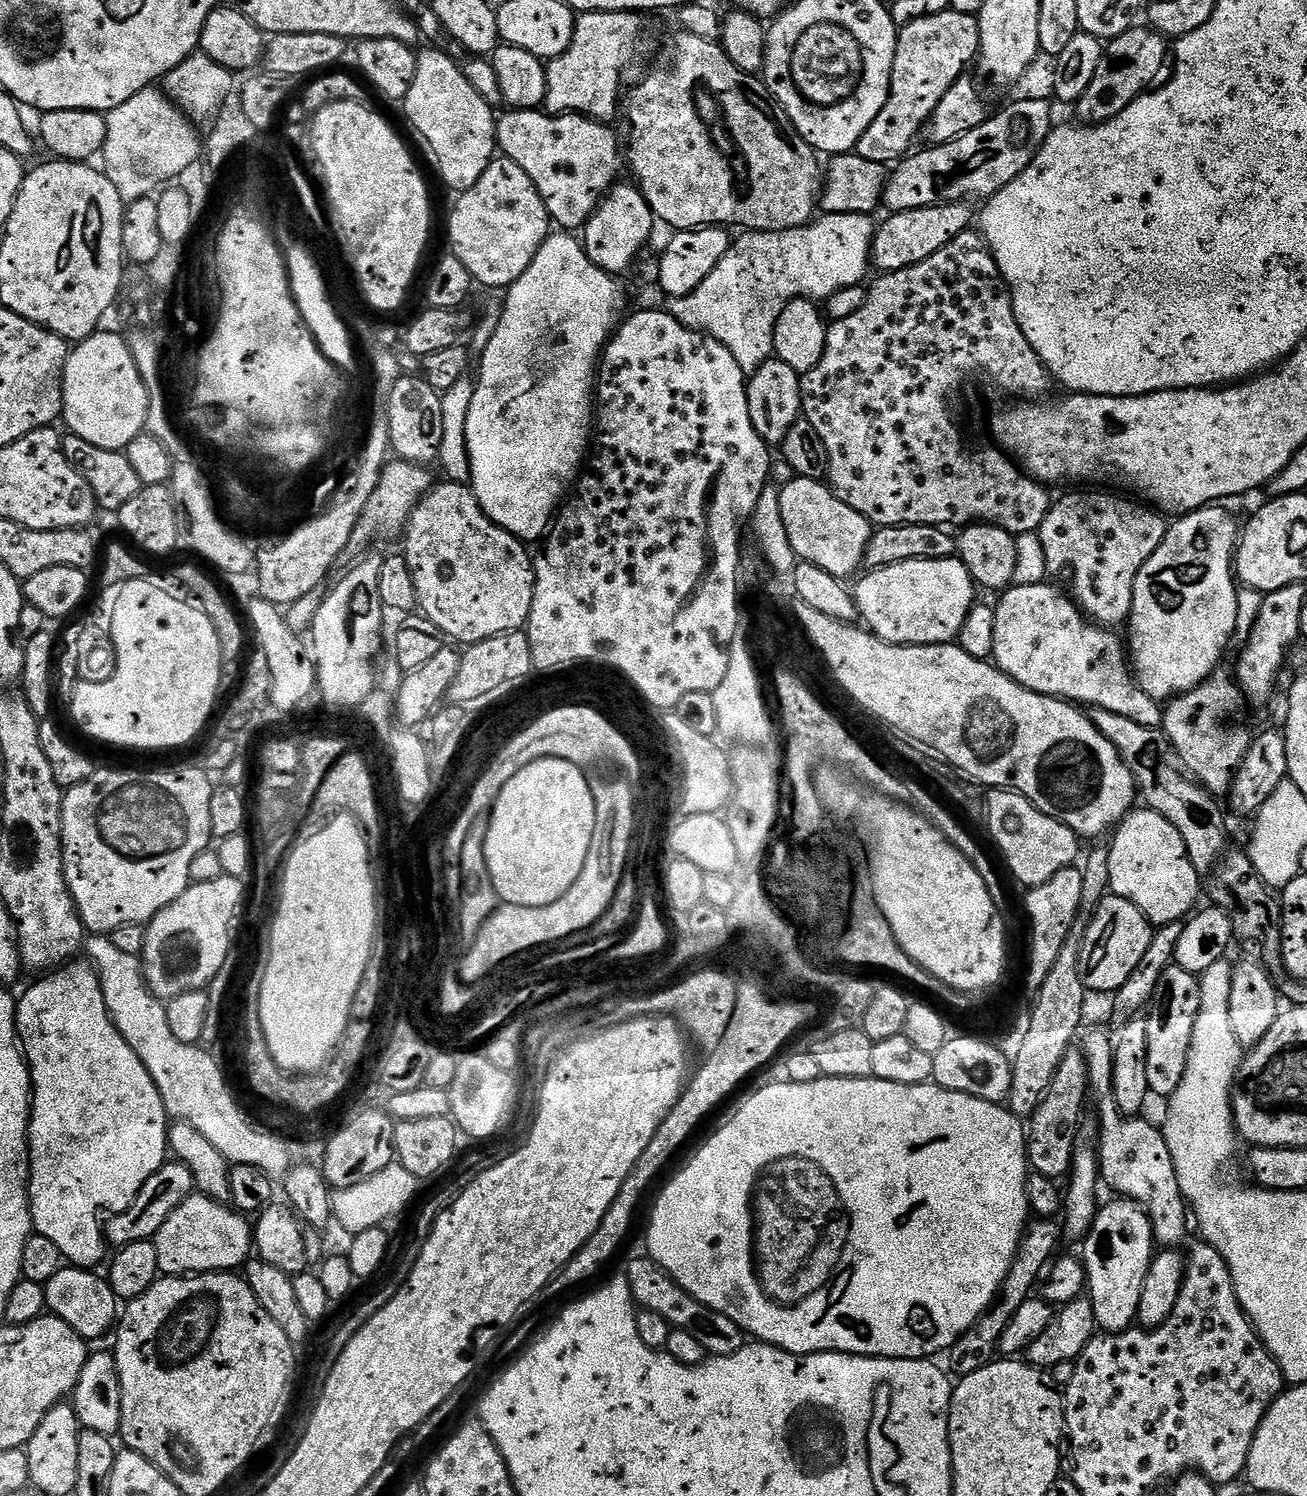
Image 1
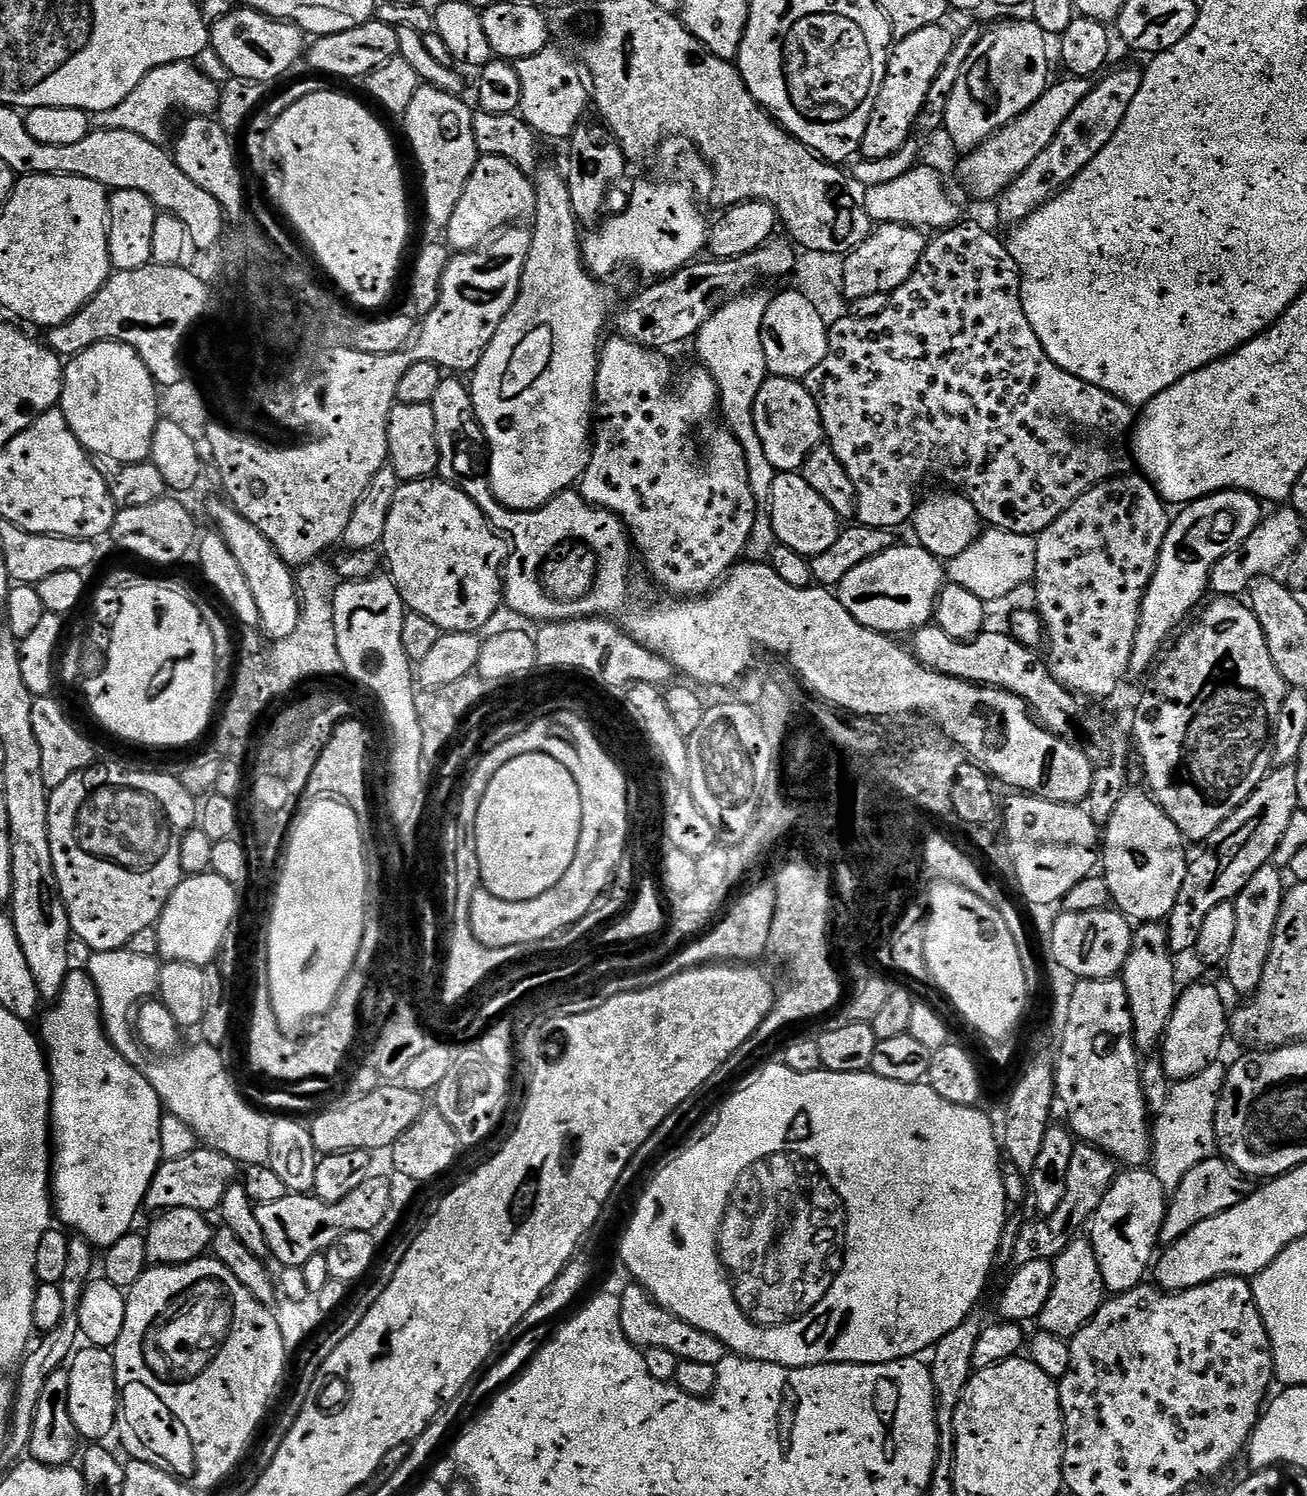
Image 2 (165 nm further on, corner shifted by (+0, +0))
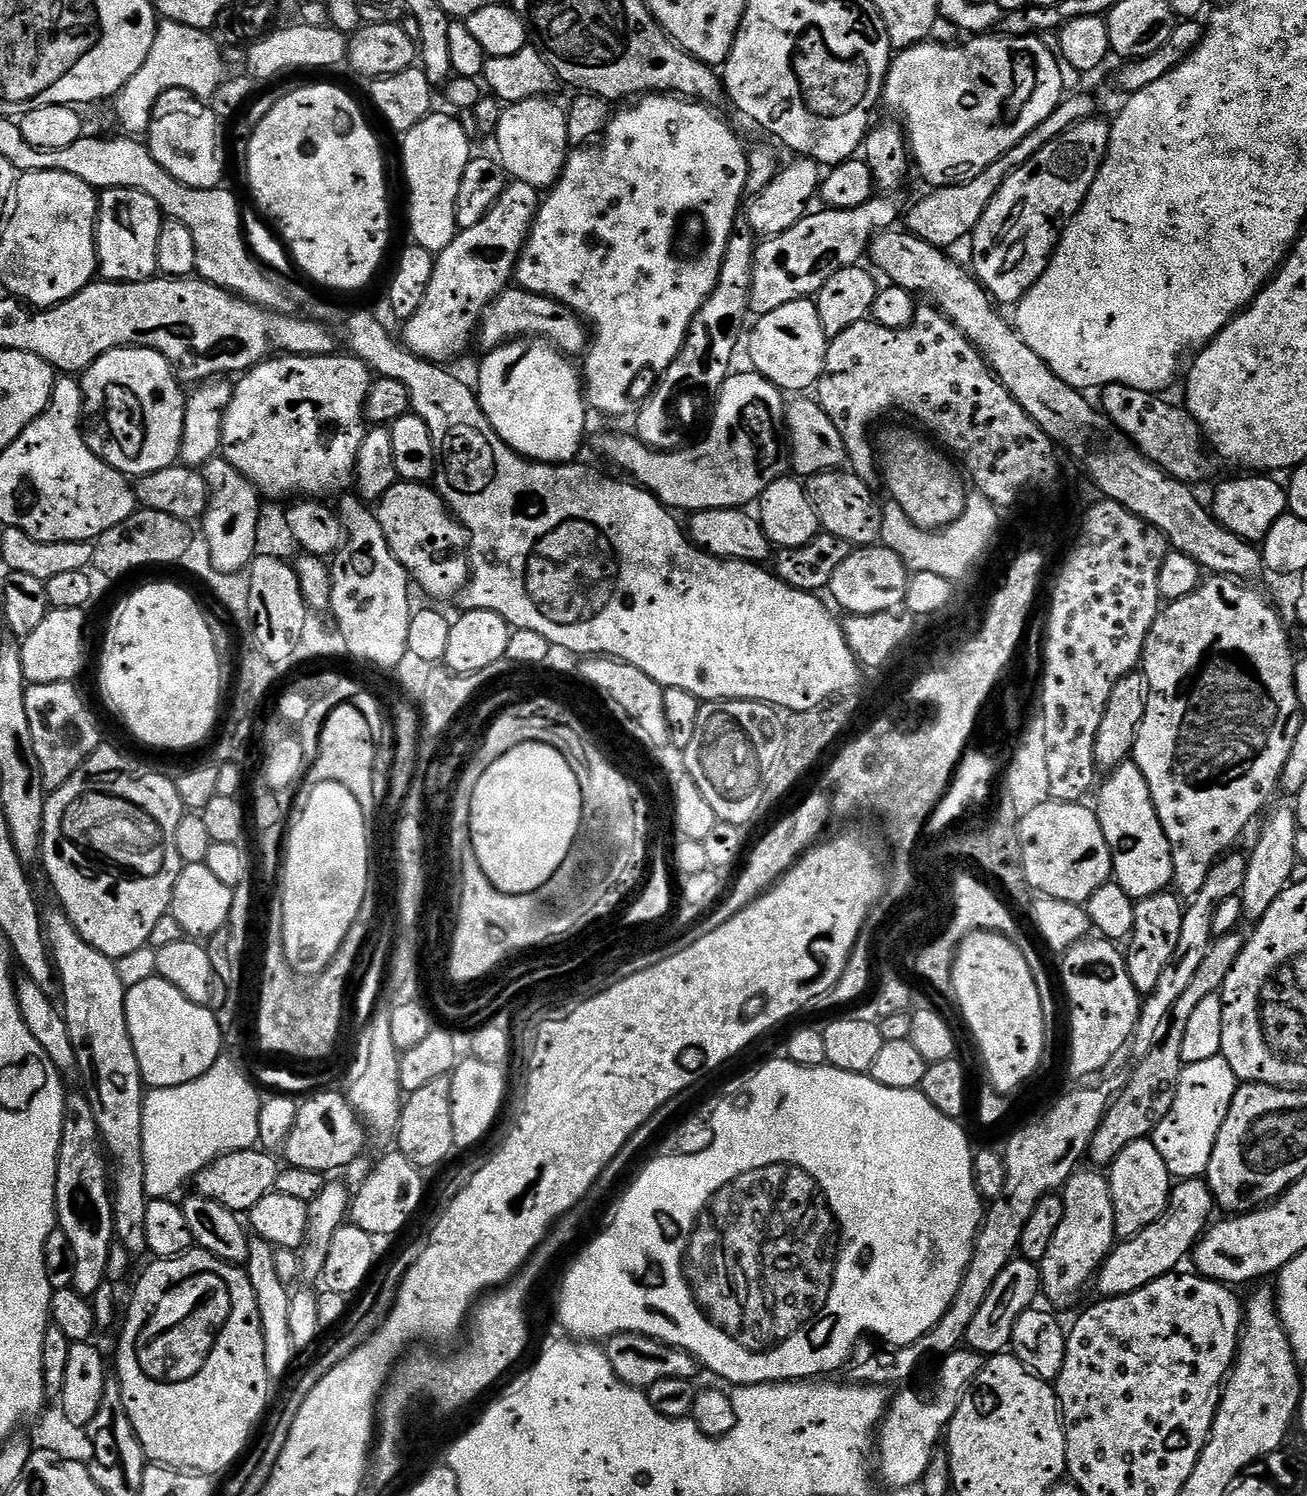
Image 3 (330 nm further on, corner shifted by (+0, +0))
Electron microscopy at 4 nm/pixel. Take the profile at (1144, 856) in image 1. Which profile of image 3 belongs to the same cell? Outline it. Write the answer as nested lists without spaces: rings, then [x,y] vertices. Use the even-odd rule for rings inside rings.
[[[1135,762],[1113,768],[1105,780],[1108,781],[1099,785],[1100,797],[1094,803],[1094,811],[1112,851],[1114,882],[1122,886],[1122,890],[1126,890],[1126,894],[1134,902],[1150,898],[1172,884],[1170,842],[1156,813],[1150,786],[1146,786],[1146,778]]]

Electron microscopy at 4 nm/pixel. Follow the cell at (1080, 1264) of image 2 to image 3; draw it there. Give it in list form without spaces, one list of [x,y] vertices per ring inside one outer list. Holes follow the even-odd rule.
[[[1100,1170],[1084,1171],[1073,1172],[1064,1184],[1062,1223],[1058,1225],[1058,1230],[1054,1230],[1054,1238],[1050,1238],[1050,1246],[1038,1262],[1042,1292],[1045,1297],[1048,1295],[1053,1309],[1072,1308],[1079,1302],[1084,1287],[1087,1284],[1089,1287],[1095,1281],[1100,1265],[1103,1264],[1118,1240],[1116,1211],[1112,1201],[1112,1191],[1108,1185],[1108,1177]]]

